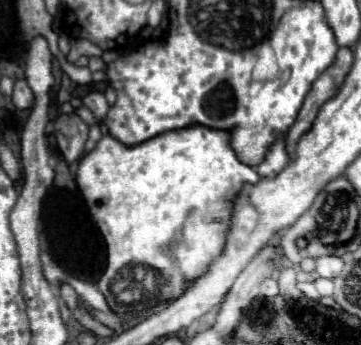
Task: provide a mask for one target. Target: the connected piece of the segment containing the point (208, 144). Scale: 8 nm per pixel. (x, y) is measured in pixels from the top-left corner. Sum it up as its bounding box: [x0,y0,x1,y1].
[77,124,261,310]

